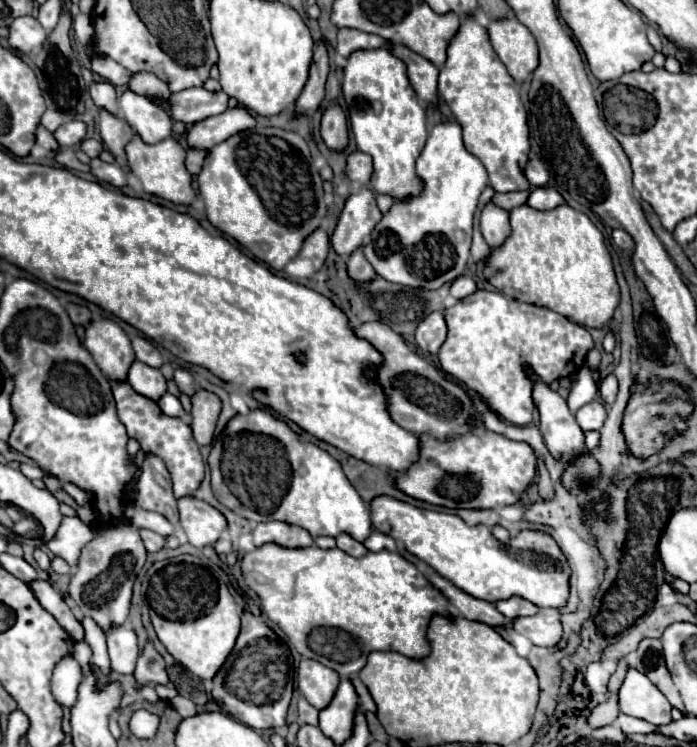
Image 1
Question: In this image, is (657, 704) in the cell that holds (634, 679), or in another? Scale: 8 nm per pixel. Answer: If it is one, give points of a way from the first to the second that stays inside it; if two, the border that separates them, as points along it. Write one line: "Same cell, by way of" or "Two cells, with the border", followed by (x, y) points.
Same cell, by way of (642, 695)

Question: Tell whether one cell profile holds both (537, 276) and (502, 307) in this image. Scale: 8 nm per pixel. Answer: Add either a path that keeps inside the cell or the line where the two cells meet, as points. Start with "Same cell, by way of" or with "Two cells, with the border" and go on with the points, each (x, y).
Two cells, with the border (496, 291), (501, 291), (510, 299), (549, 308), (553, 312), (562, 314), (571, 322), (580, 324), (588, 329)

